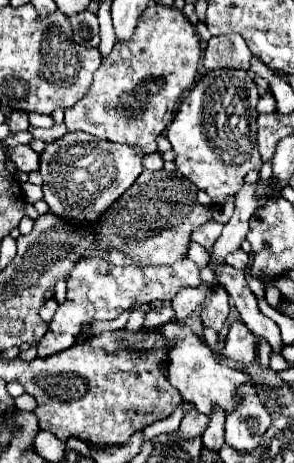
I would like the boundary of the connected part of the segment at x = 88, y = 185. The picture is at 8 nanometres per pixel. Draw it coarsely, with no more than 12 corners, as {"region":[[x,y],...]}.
{"region":[[66,133],[40,155],[44,201],[96,221],[144,171],[142,149]]}

